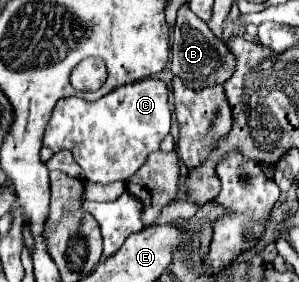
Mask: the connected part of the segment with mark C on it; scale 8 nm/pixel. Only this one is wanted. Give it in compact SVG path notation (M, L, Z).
M147 78L135 84L125 84L95 102L87 102L79 96L61 98L45 130L43 144L53 152L63 148L71 150L89 182L125 182L141 168L147 154L159 150L159 144L169 134L169 128L171 108L167 82Z

